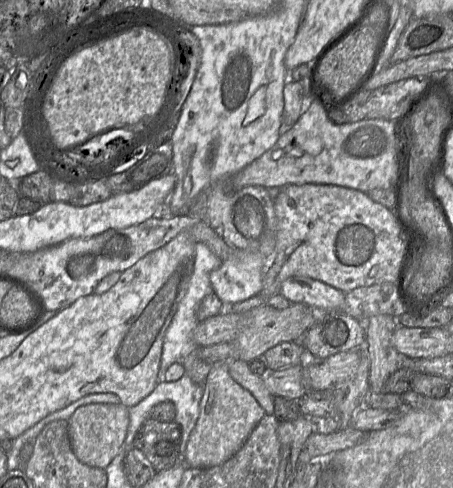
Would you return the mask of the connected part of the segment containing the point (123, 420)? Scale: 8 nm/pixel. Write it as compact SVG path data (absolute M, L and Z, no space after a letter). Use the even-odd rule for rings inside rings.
M87 404L78 407L67 421L72 451L82 464L104 470L121 451L129 424L128 408L121 404Z

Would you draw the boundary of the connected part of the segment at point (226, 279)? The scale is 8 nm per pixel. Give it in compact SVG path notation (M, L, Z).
M234 250L230 258L223 261L218 269L210 273L211 287L225 307L231 306L257 296L261 292L266 269L267 261L259 253Z

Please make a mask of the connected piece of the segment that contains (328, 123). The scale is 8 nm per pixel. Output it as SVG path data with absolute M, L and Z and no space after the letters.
M324 96L320 103L313 102L295 124L279 136L277 142L269 150L241 171L218 183L222 183L222 188L227 192L237 192L252 185L271 189L290 184L336 185L365 193L374 189L395 189L398 172L394 122L384 119L364 119L353 123L334 124L328 116L328 112L332 110L334 106Z

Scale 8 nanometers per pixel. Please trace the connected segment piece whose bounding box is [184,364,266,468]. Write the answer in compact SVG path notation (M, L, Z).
M227 364L211 365L199 409L199 417L186 445L184 463L187 468L210 468L229 460L266 415L255 397L233 380Z

